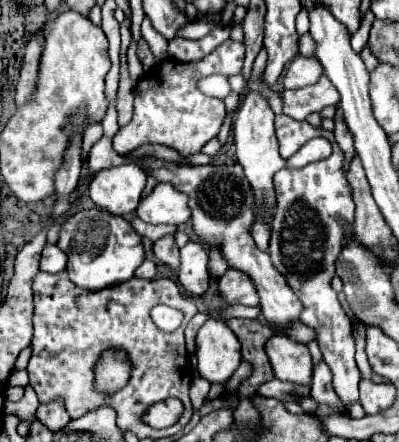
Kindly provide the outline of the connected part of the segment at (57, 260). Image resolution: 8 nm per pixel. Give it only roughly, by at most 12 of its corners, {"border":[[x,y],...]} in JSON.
{"border":[[57,244],[45,246],[39,268],[61,272],[67,256]]}

